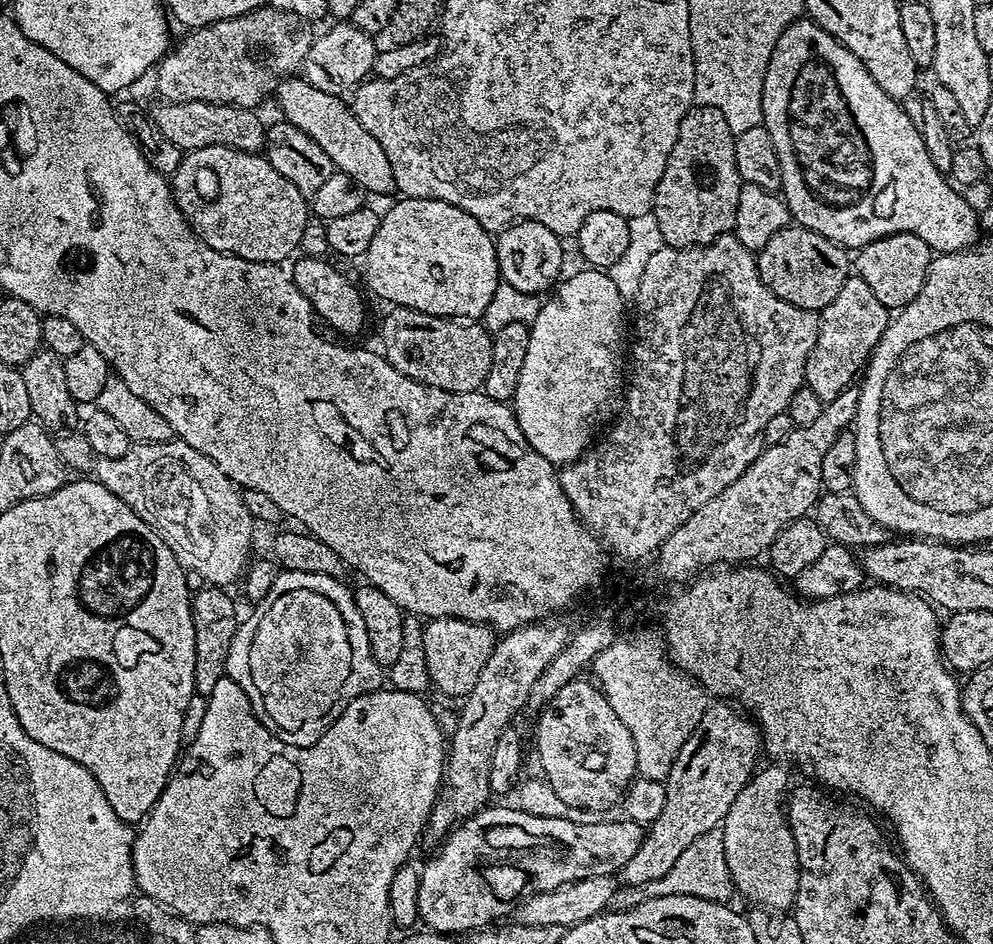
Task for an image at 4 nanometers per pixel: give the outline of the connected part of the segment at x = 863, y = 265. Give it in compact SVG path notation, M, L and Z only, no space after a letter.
M899 232L878 238L859 249L854 256L854 272L862 278L862 282L866 282L866 286L870 286L882 306L889 310L899 310L918 298L933 259L932 248L926 246L922 238L918 238L913 232Z

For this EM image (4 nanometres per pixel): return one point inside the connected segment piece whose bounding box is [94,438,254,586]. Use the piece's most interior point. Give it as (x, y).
(184, 496)

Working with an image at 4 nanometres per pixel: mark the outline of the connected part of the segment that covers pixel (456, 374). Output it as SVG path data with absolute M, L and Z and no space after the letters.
M393 307L392 313L385 318L380 324L380 344L382 349L382 355L384 359L390 362L390 366L394 366L394 370L398 370L402 374L406 374L406 378L414 378L418 382L422 382L426 386L434 386L435 388L441 388L447 392L478 392L483 389L486 382L486 374L490 370L490 358L492 357L492 337L493 333L489 332L484 327L483 323L479 319L471 320L465 316L435 316L434 314L426 314L425 312L419 312L413 308L398 308Z

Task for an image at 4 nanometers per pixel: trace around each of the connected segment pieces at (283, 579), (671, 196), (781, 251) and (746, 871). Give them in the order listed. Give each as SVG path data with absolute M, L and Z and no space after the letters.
M281 571L279 576L274 578L273 586L270 588L269 593L253 607L256 609L245 620L243 617L239 621L234 634L234 642L230 642L230 650L226 658L226 674L234 682L238 682L238 686L242 686L246 698L250 698L250 706L254 710L254 714L262 722L262 726L266 726L266 730L270 730L270 734L274 734L279 740L286 742L290 746L308 748L314 742L318 742L320 735L337 720L342 714L342 710L346 710L346 706L350 706L350 702L354 698L358 698L367 692L377 691L381 687L380 676L382 680L382 669L370 650L370 638L366 634L366 622L362 622L362 614L358 614L353 589L351 587L348 589L343 584L344 582L343 579L327 576L326 574Z
M705 104L694 106L682 118L678 130L678 142L674 142L674 150L670 150L670 158L666 158L666 170L662 170L662 178L656 187L652 199L652 215L658 220L664 244L669 248L701 248L717 240L719 236L727 236L735 229L738 214L738 194L742 183L734 150L736 136L726 126L726 118L718 110Z
M789 226L778 230L756 256L756 269L762 282L778 298L799 308L819 313L834 302L838 290L850 275L850 256L840 245L822 238L809 228Z
M764 768L753 775L748 785L734 798L734 806L726 814L722 831L724 833L724 849L726 862L732 875L732 882L737 893L752 899L751 903L773 910L788 910L796 899L796 887L800 877L800 863L794 846L792 832L788 828L786 815L786 793L789 791L788 772L784 768Z

